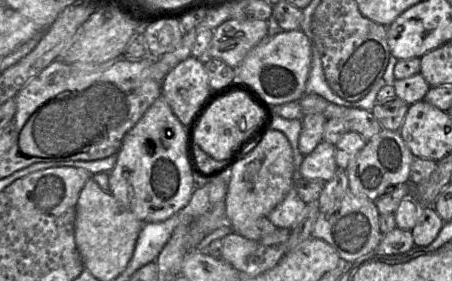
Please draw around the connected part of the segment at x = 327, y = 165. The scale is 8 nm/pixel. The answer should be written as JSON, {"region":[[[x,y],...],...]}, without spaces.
{"region":[[[321,141],[311,153],[303,157],[300,176],[327,182],[334,176],[336,170],[334,145]]]}

